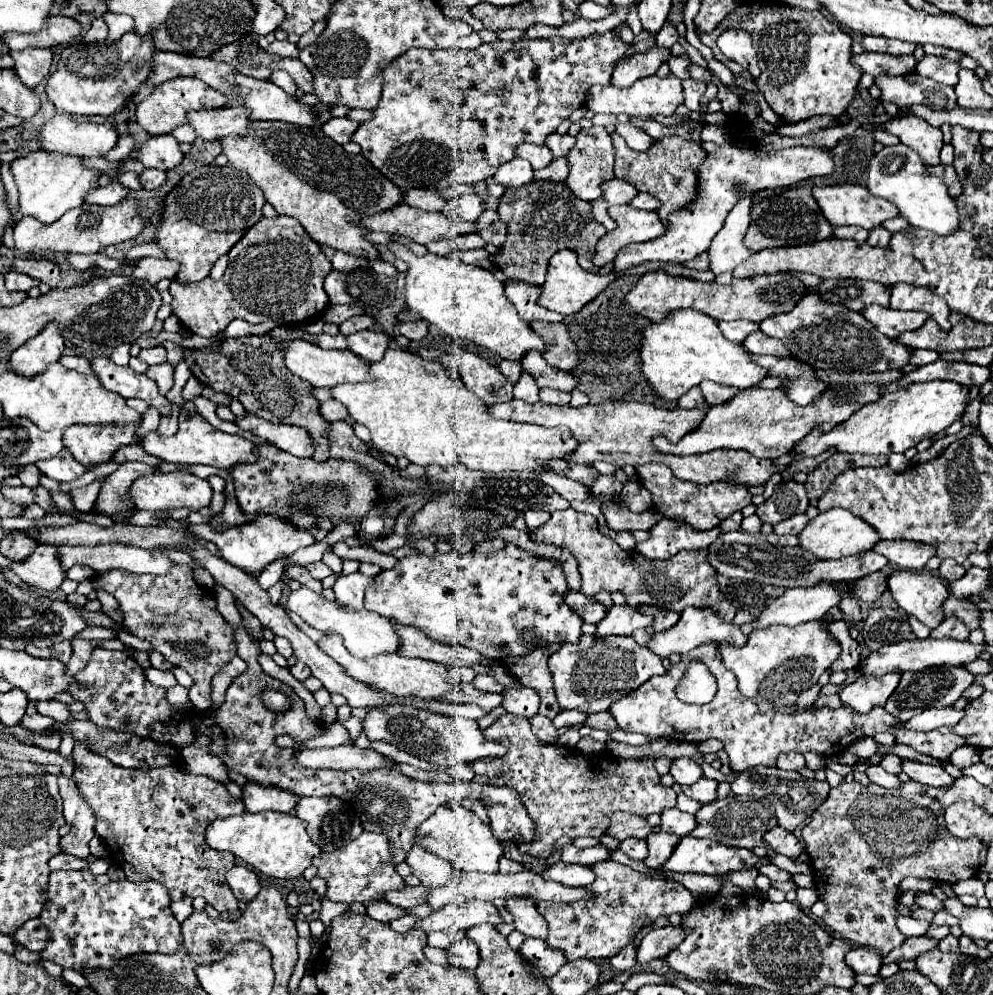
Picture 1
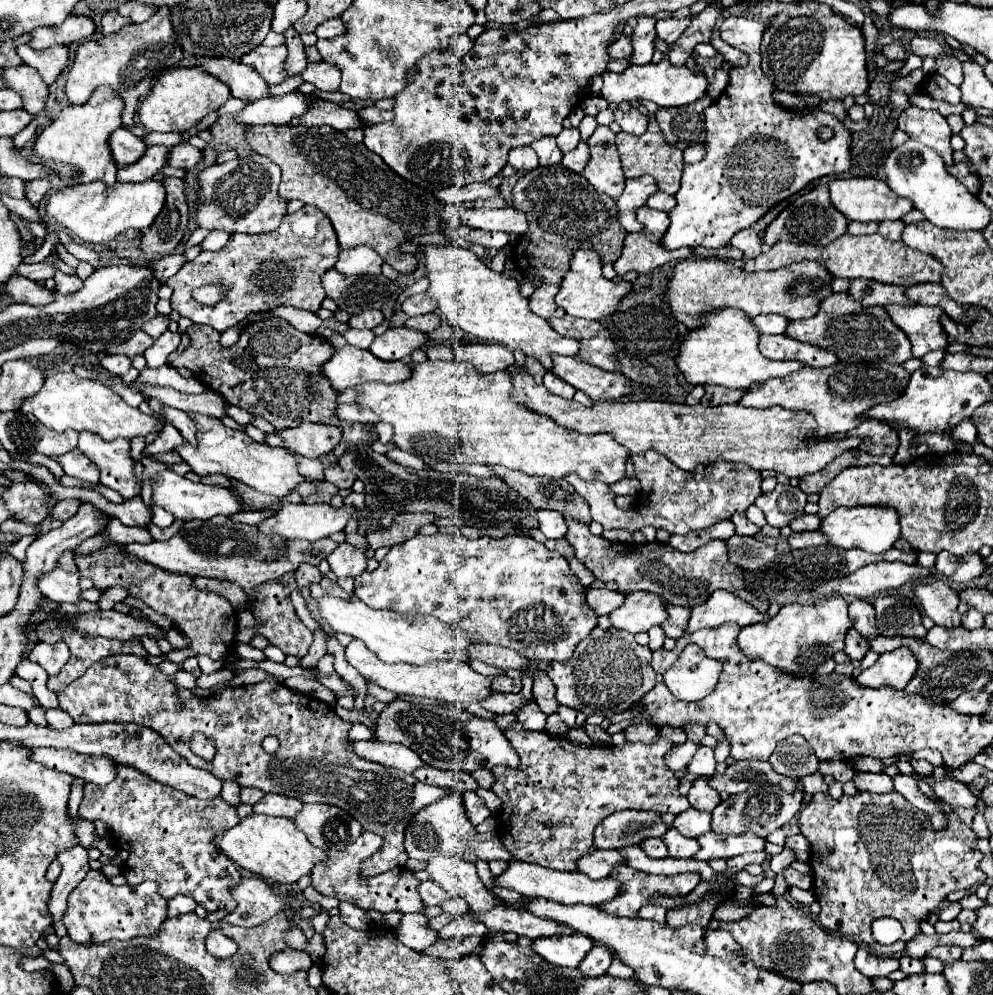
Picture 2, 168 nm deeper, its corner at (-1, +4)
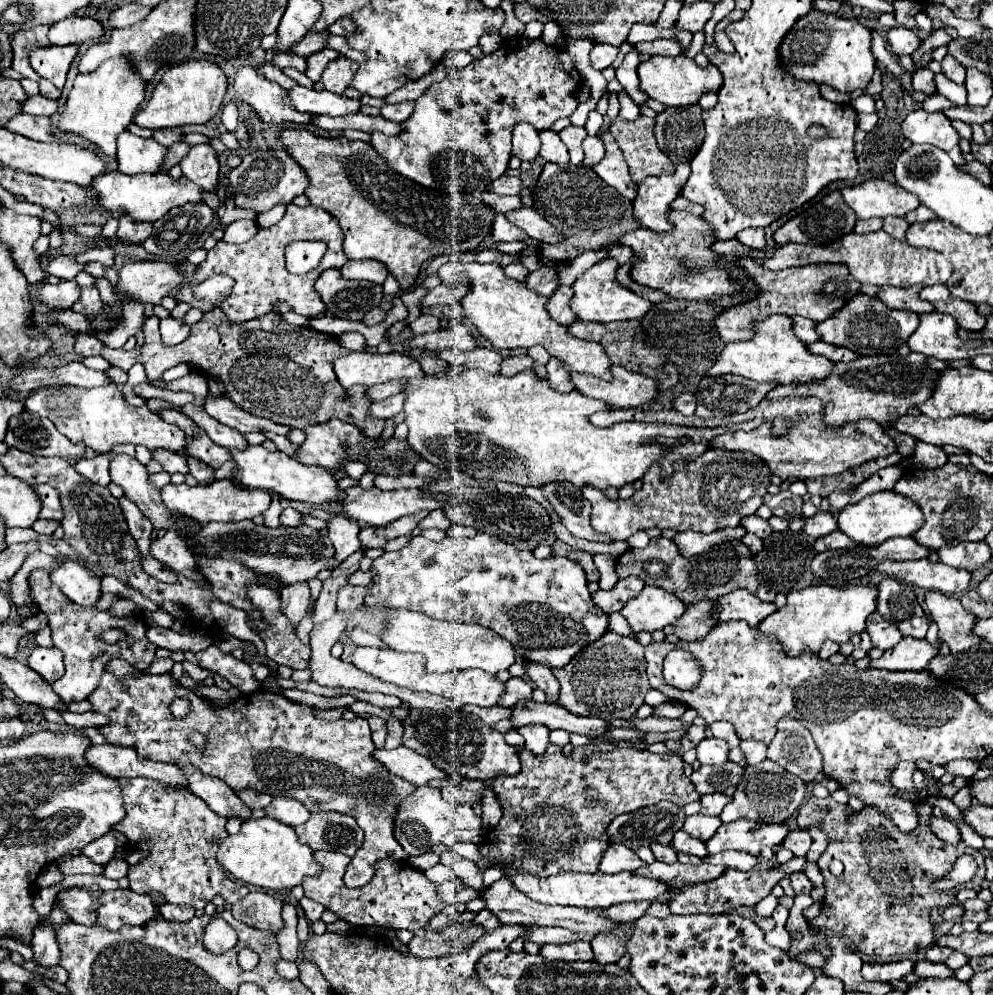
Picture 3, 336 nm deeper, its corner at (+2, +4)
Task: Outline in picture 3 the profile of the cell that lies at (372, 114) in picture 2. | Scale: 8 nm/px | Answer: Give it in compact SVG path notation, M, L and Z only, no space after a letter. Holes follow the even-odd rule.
M403 102L403 104L385 104L381 108L381 116L393 122L403 122L409 118L409 114L413 112L413 102Z

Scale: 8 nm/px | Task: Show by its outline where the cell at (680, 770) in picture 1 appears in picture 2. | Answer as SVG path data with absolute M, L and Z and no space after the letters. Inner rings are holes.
M700 746L698 752L694 754L692 762L688 764L688 770L698 774L698 776L714 776L716 772L716 758L714 758L714 748Z

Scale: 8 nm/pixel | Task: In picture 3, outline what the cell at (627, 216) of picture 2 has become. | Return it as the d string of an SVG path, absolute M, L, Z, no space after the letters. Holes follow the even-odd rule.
M681 162L675 176L647 176L647 180L637 186L637 198L633 200L635 220L653 232L671 230L671 224L667 222L667 210L681 192L689 174L689 162Z

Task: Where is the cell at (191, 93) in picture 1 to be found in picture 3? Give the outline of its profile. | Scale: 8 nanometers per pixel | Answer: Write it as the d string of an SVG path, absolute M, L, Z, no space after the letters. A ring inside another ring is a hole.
M187 60L183 64L171 66L157 82L151 100L145 104L143 110L137 112L135 124L149 130L205 124L221 110L225 90L227 90L227 78L223 70L211 60Z

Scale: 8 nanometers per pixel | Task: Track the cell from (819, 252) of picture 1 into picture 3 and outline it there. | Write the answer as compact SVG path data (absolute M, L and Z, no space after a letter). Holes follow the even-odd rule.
M883 230L877 232L867 232L867 234L847 234L839 238L833 244L827 246L807 246L807 244L783 244L779 246L771 258L763 260L763 268L767 270L785 270L793 266L807 266L813 262L841 262L851 270L851 276L859 282L875 284L875 286L913 286L913 284L923 284L923 286L933 286L933 284L945 284L953 272L951 262L927 248L913 248L903 240L895 240Z

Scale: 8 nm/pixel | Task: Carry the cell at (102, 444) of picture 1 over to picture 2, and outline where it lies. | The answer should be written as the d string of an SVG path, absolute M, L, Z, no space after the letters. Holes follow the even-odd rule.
M82 432L78 450L82 450L100 468L100 484L120 492L126 500L140 496L142 484L134 472L134 460L130 456L128 440L98 440L92 432Z

